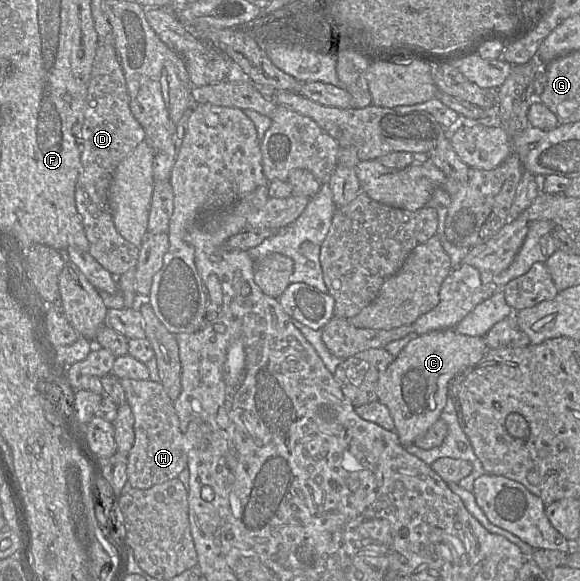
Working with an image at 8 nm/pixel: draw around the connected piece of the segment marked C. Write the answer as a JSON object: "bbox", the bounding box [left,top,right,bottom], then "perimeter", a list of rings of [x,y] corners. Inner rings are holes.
{"bbox":[377,328,487,446],"perimeter":[[[447,328],[418,335],[395,356],[379,378],[377,400],[389,409],[394,420],[395,432],[403,446],[414,444],[417,438],[423,436],[440,419],[449,397],[450,384],[467,368],[480,362],[487,349],[485,337],[463,335],[455,328]]]}

